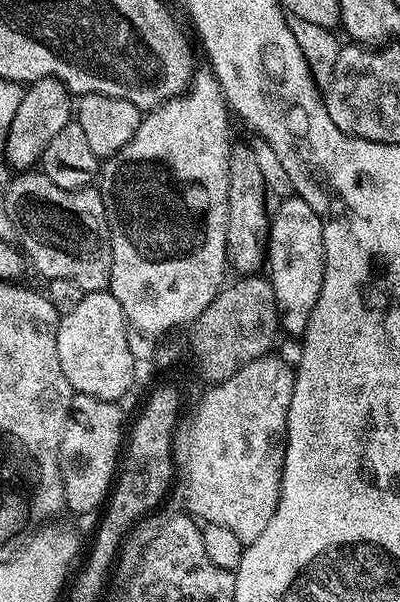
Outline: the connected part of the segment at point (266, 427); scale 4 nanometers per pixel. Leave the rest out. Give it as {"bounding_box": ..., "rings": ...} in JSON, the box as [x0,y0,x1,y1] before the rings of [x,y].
{"bounding_box":[173,355,295,546],"rings":[[[279,355],[258,357],[242,365],[229,379],[212,384],[195,409],[195,414],[182,422],[175,434],[173,460],[177,477],[183,480],[183,497],[187,500],[186,512],[200,522],[221,523],[237,534],[243,546],[252,545],[269,527],[269,519],[279,506],[283,449],[287,446],[287,416],[293,399],[295,371]]]}

